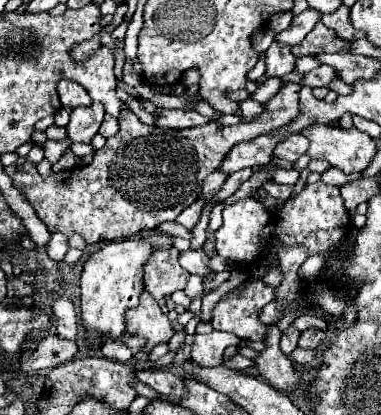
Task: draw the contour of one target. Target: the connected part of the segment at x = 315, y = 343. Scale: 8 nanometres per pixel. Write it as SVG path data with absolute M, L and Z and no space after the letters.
M307 329L307 331L301 331L301 337L299 337L299 347L303 349L315 349L323 343L325 339L325 333L319 331L319 329Z

